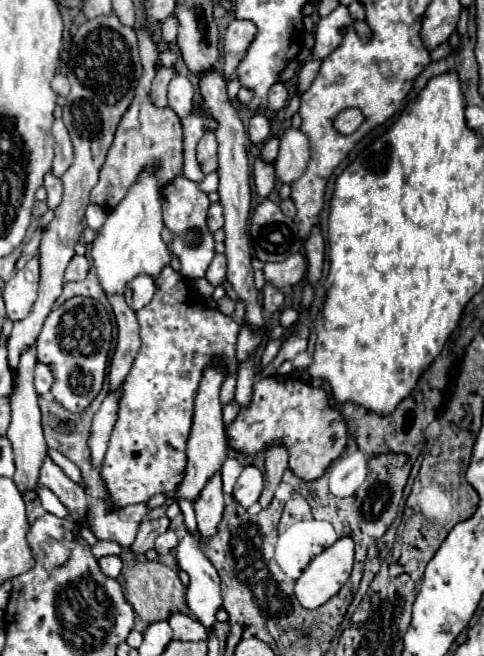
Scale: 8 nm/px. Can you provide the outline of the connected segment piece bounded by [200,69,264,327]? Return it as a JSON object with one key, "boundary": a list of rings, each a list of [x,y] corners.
{"boundary":[[[208,69],[202,71],[200,75],[200,93],[210,109],[210,115],[218,121],[218,129],[216,129],[216,139],[218,139],[218,173],[220,173],[220,203],[224,207],[224,245],[226,245],[226,257],[228,257],[228,281],[234,287],[234,291],[238,293],[238,299],[242,299],[246,303],[246,321],[252,327],[262,327],[264,325],[264,313],[262,307],[258,305],[258,291],[254,287],[254,279],[252,279],[252,253],[250,253],[250,241],[248,241],[248,233],[246,233],[246,225],[248,225],[248,215],[250,215],[250,197],[252,197],[252,189],[250,189],[250,171],[248,171],[248,159],[246,159],[246,131],[242,127],[242,121],[236,113],[236,109],[232,107],[232,103],[228,103],[226,97],[226,81],[222,77],[220,71],[216,69]]]}

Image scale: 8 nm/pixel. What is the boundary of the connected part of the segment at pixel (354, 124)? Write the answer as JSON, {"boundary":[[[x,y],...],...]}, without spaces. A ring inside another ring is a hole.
{"boundary":[[[344,109],[344,111],[340,111],[338,117],[334,119],[334,129],[336,129],[338,133],[350,135],[350,133],[354,133],[354,131],[360,127],[362,119],[364,119],[364,117],[362,117],[362,113],[360,113],[358,109]]]}

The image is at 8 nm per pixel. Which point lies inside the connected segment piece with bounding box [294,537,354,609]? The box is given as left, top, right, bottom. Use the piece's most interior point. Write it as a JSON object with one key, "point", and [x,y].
{"point":[323,578]}

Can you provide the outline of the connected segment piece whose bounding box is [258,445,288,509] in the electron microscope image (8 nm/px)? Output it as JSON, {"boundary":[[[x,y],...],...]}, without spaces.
{"boundary":[[[276,445],[266,449],[266,473],[264,473],[264,491],[258,499],[260,507],[266,509],[272,499],[274,499],[274,491],[278,489],[280,481],[282,481],[282,473],[288,469],[288,453],[284,447]]]}

